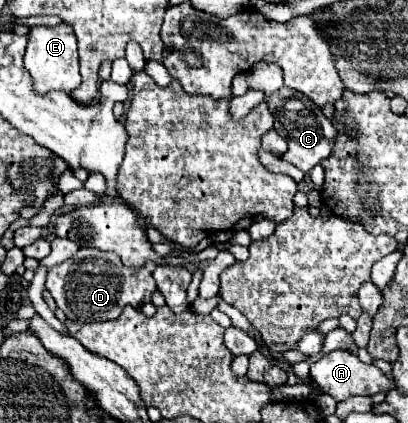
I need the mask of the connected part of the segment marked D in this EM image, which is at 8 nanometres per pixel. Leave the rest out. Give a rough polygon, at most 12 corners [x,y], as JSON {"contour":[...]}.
{"contour":[[80,247],[46,289],[70,321],[114,321],[156,283],[116,253]]}

